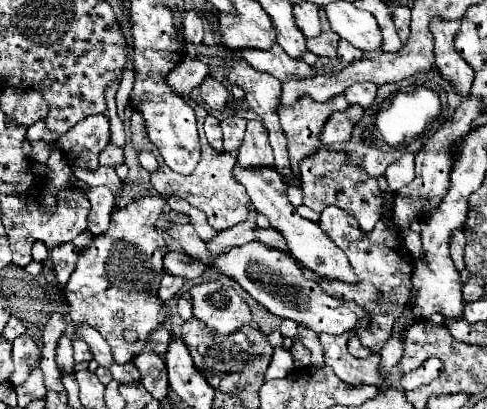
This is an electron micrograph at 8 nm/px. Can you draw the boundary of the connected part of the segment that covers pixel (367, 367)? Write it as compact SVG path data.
M320 334L318 338L324 348L324 362L334 370L334 374L342 382L346 382L350 386L372 384L378 388L378 392L384 392L384 388L392 386L390 380L380 376L380 368L382 368L380 356L370 356L366 360L358 360L348 354L346 342L348 342L350 334L342 334L342 336Z

